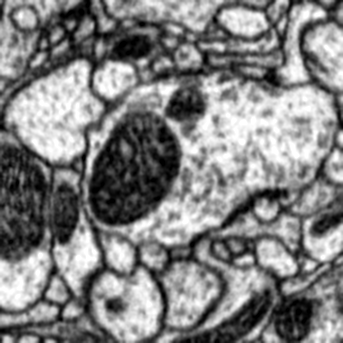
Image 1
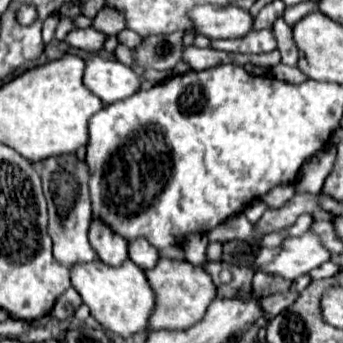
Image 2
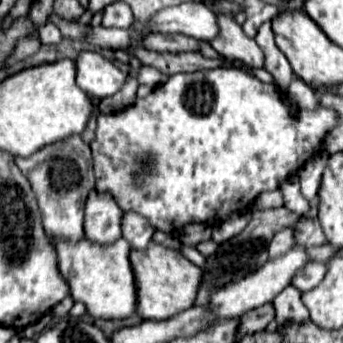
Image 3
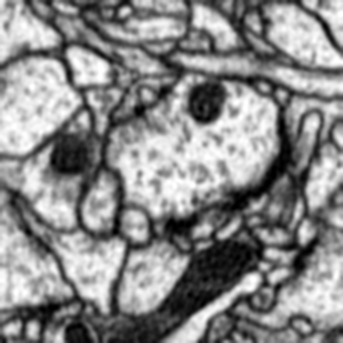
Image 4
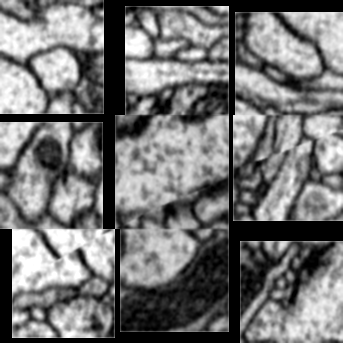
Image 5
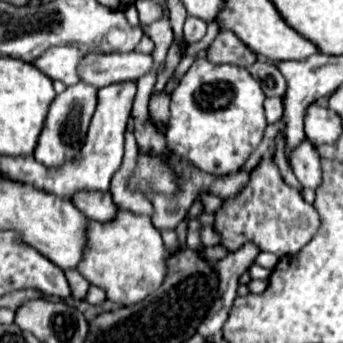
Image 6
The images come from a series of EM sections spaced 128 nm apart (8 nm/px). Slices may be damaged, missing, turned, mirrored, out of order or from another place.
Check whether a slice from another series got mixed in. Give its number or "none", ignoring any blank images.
none

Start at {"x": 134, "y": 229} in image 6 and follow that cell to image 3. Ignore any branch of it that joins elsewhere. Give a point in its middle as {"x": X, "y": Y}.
{"x": 167, "y": 279}

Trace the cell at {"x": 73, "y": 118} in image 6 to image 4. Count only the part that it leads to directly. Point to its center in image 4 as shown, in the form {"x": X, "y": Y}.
{"x": 51, "y": 179}

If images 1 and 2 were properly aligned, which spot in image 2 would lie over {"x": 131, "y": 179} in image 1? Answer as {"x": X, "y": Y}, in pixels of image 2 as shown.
{"x": 134, "y": 180}

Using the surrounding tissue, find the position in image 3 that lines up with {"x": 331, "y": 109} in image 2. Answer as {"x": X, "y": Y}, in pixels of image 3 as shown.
{"x": 333, "y": 119}

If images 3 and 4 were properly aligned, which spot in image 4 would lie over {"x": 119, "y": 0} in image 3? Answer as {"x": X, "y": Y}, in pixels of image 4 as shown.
{"x": 126, "y": 2}

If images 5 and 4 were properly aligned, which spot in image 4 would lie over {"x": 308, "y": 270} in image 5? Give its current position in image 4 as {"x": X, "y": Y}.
{"x": 286, "y": 261}

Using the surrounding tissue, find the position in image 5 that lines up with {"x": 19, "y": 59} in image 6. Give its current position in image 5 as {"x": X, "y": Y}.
{"x": 1, "y": 62}

